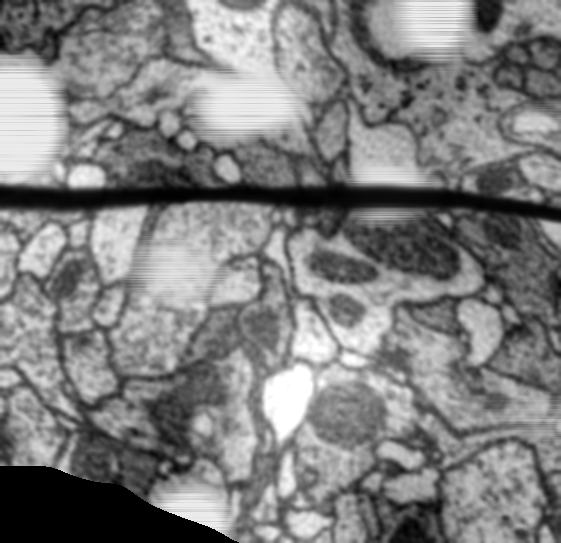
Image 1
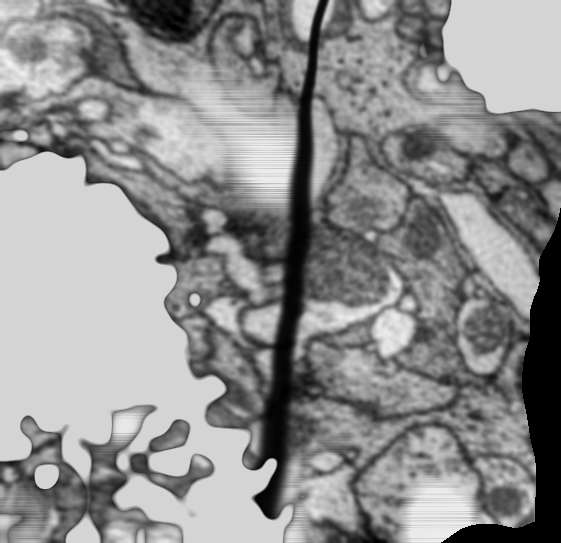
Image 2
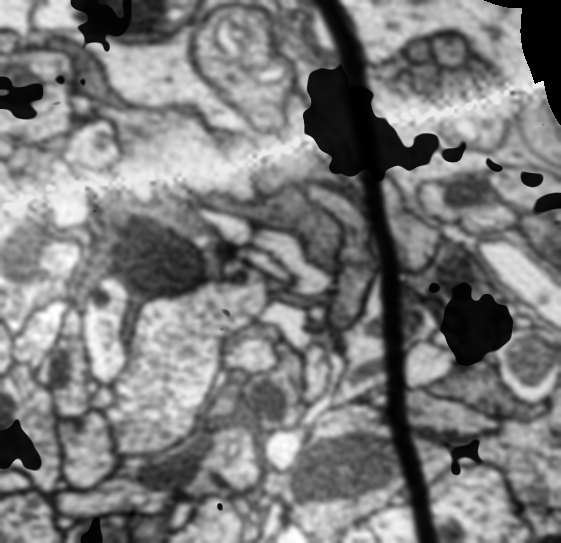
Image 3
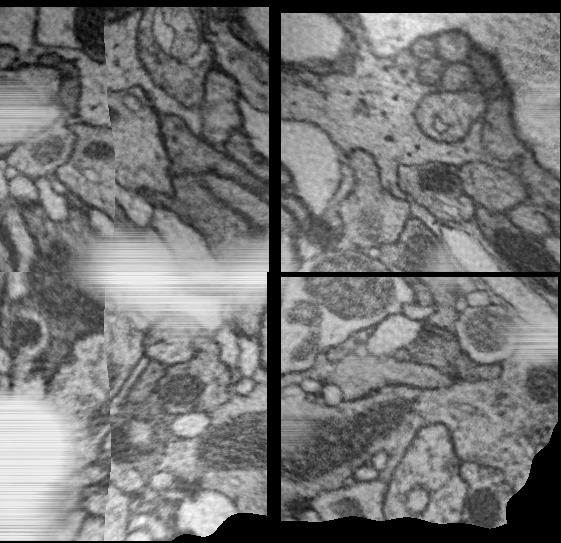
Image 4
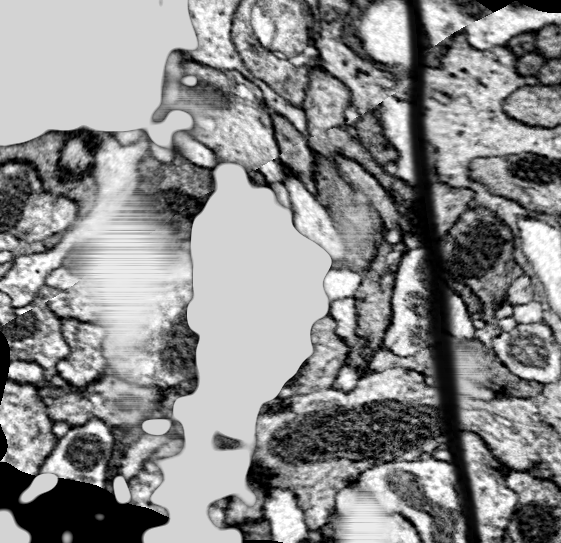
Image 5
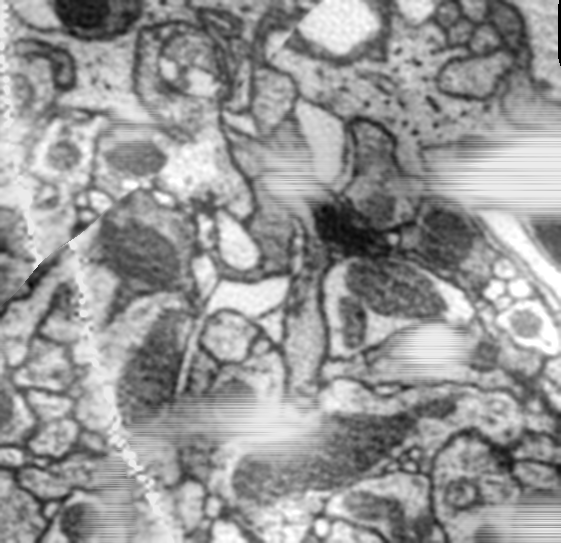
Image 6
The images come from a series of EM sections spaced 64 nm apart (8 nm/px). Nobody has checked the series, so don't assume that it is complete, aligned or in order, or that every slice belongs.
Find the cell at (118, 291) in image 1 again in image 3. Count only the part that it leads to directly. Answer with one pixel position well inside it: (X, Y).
(105, 397)

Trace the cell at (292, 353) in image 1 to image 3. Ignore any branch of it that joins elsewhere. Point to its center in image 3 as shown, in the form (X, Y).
(316, 372)

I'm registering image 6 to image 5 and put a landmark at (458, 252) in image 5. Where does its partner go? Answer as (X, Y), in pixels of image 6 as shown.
(430, 242)

